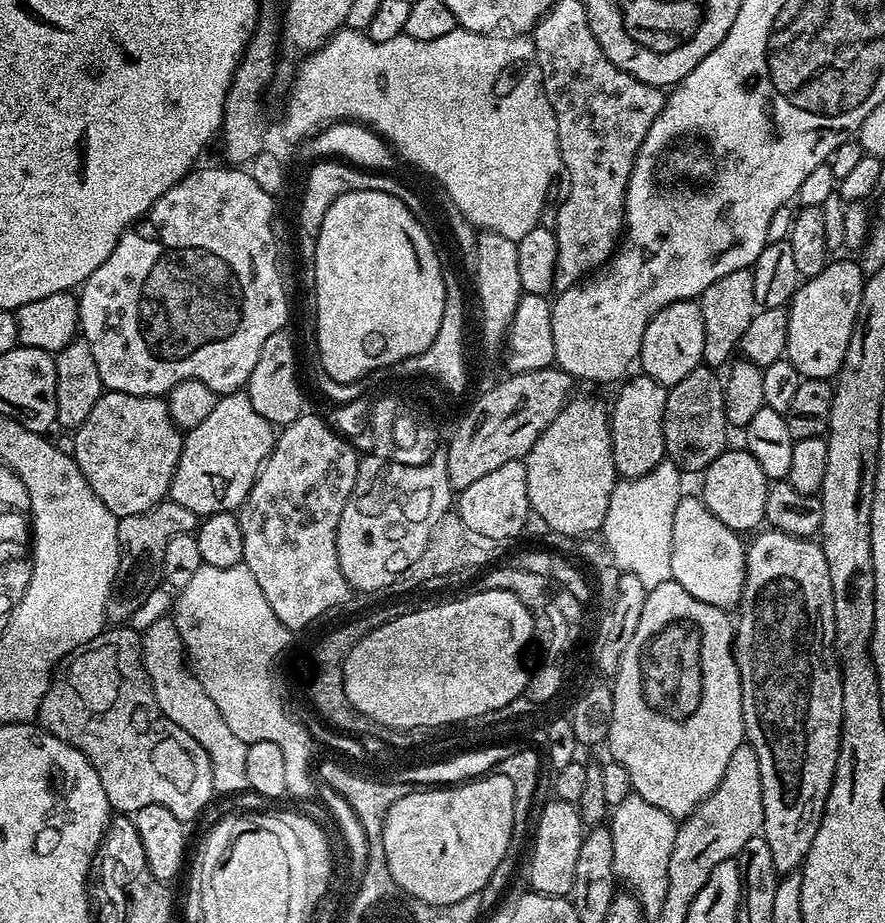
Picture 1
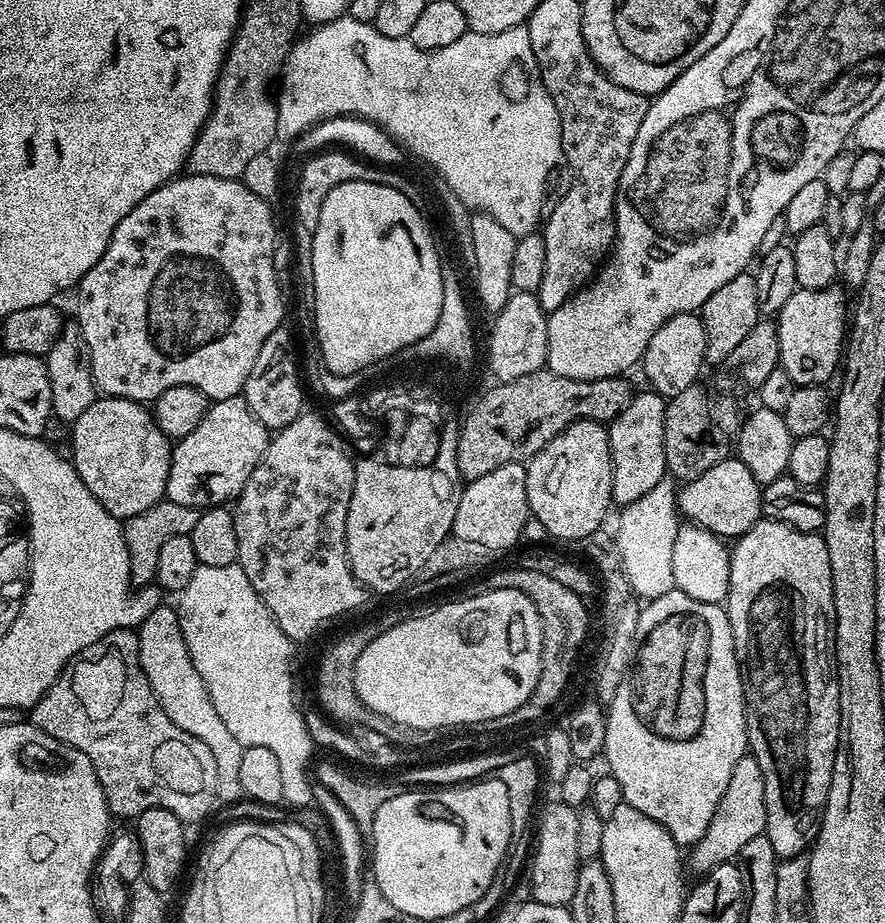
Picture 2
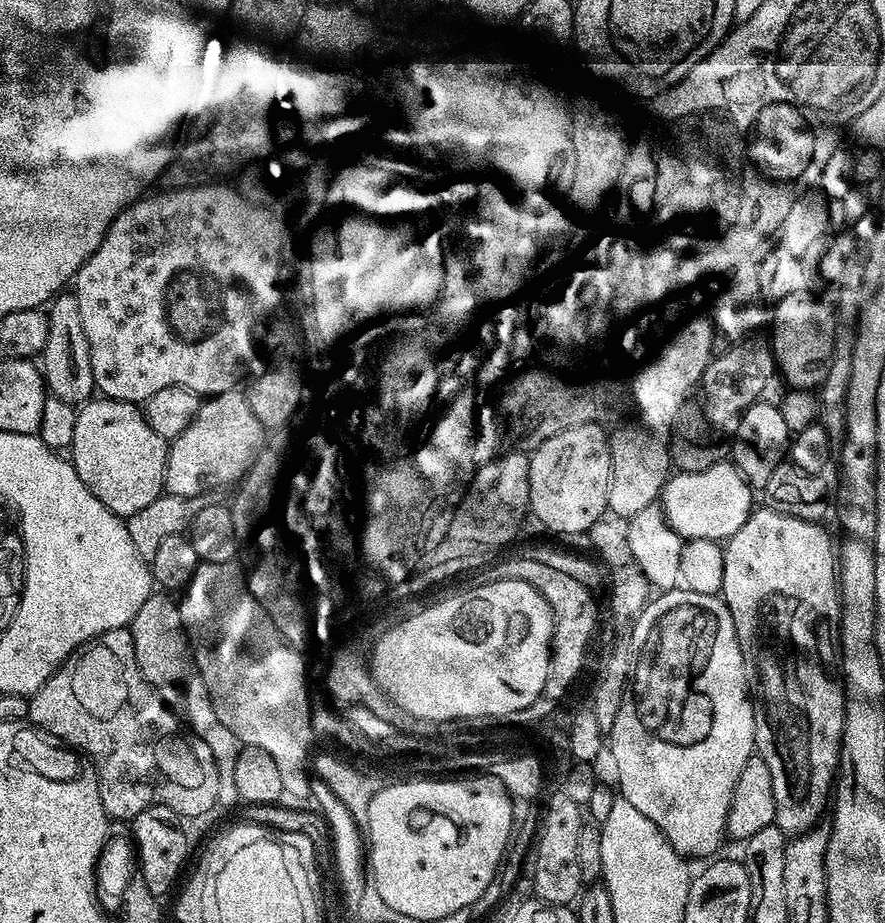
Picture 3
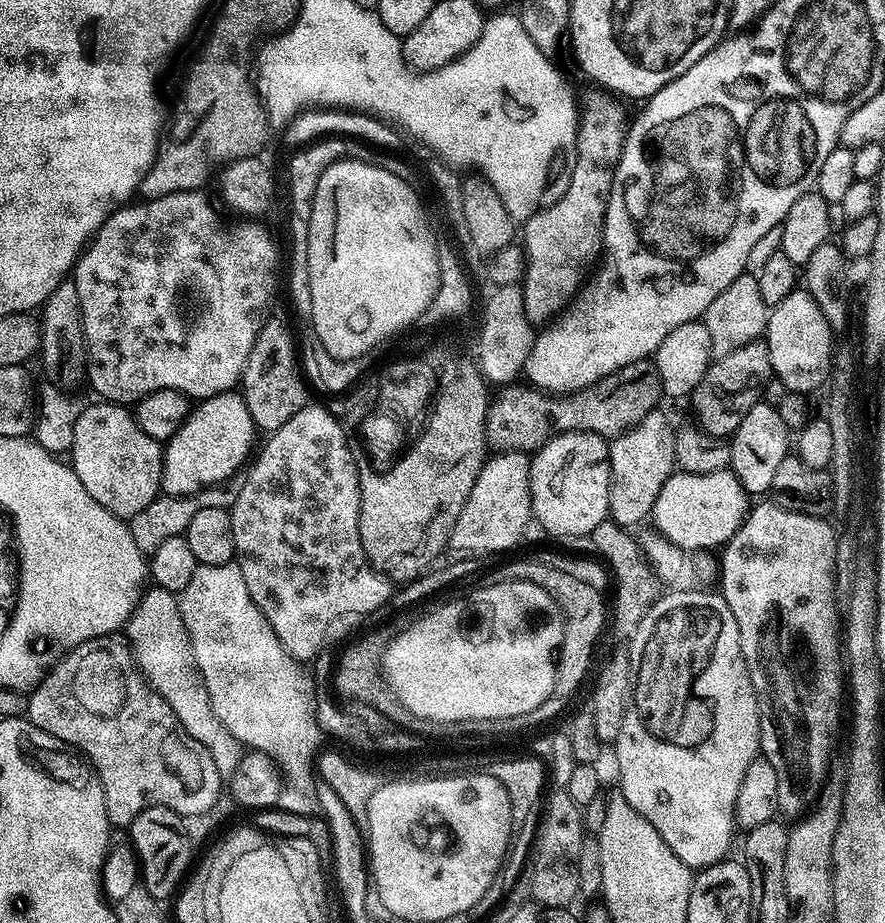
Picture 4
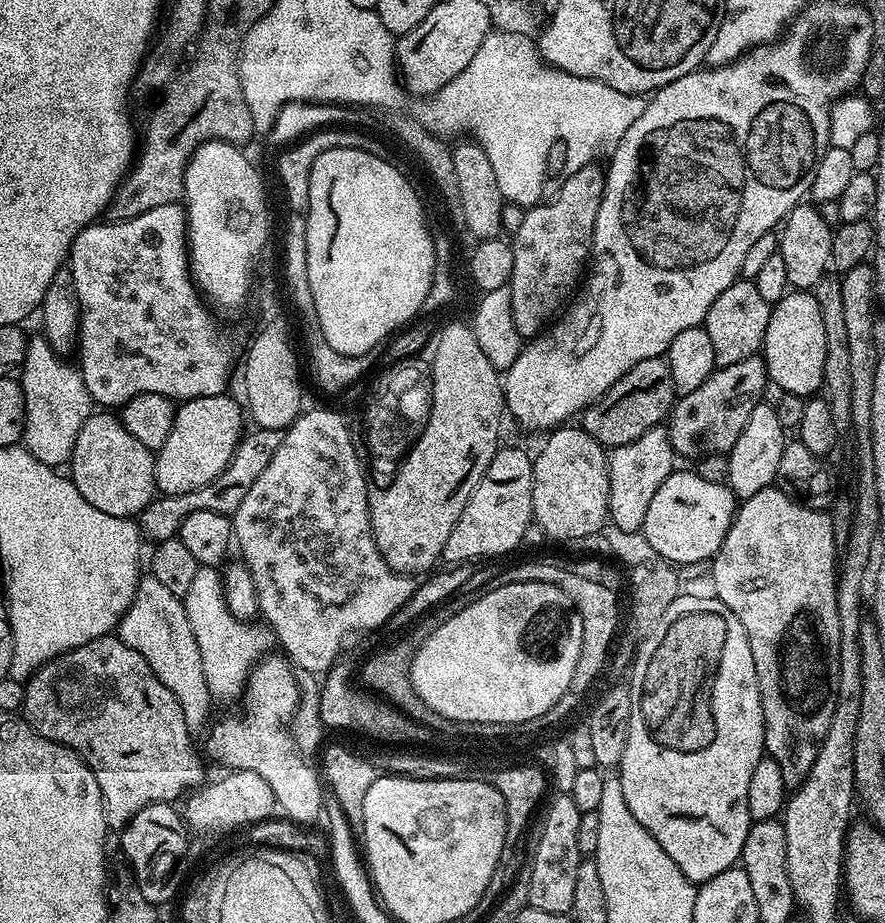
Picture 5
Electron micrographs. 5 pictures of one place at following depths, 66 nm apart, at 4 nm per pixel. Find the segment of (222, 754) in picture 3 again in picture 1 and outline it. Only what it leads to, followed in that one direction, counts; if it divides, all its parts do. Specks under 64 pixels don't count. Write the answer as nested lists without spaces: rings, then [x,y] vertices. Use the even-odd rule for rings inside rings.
[[[165,618],[154,622],[154,626],[143,629],[142,639],[140,641],[140,653],[144,656],[144,669],[148,675],[148,681],[152,684],[156,705],[159,706],[160,712],[174,722],[174,726],[182,726],[202,750],[212,763],[212,790],[216,794],[235,794],[245,791],[248,788],[248,779],[246,778],[246,750],[248,745],[238,738],[238,734],[233,734],[230,726],[226,726],[226,721],[222,719],[222,714],[218,714],[218,706],[210,702],[210,694],[202,690],[202,682],[198,682],[196,673],[192,671],[189,661],[186,659],[184,643],[178,634],[178,626],[175,619]]]

